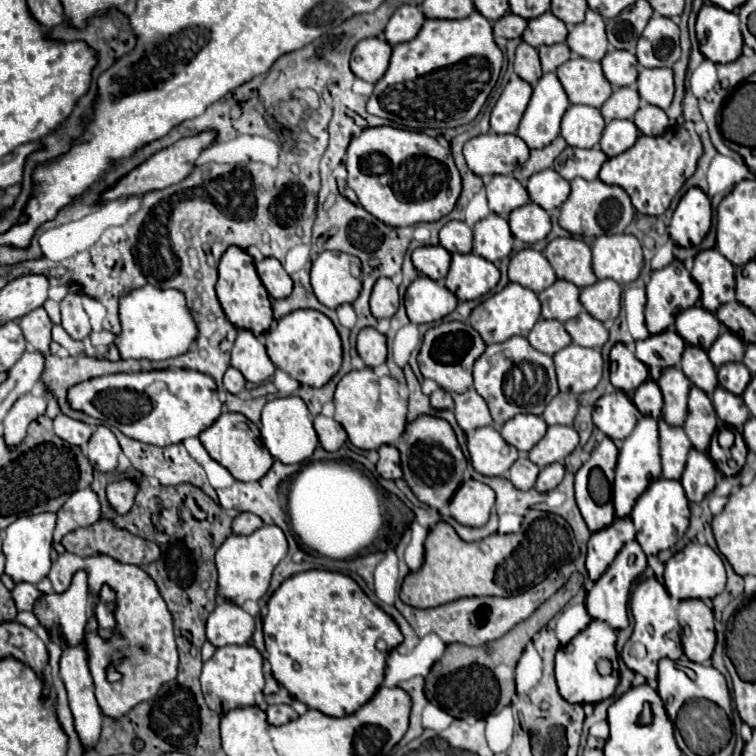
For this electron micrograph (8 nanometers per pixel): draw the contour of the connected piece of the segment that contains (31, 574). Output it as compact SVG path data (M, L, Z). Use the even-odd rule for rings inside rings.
M38 513L32 517L20 517L12 525L4 529L4 545L2 553L6 557L6 575L12 577L14 583L32 583L38 585L50 571L50 547L52 547L52 533L56 527L58 515L56 513Z

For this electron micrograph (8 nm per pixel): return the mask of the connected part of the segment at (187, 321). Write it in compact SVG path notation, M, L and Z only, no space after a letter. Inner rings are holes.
M144 285L128 291L126 295L120 297L120 325L122 331L116 335L116 347L120 351L120 359L148 359L148 361L164 361L172 357L184 355L190 345L198 337L198 325L186 305L186 297L178 289L160 289L156 285Z

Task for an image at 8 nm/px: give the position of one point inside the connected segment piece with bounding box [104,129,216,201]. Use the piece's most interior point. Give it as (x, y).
(169, 166)

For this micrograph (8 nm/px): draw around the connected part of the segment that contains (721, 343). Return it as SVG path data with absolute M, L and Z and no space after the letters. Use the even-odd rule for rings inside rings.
M722 331L720 337L708 349L708 357L712 359L714 367L720 367L732 361L742 361L742 355L744 355L744 343L732 331Z

